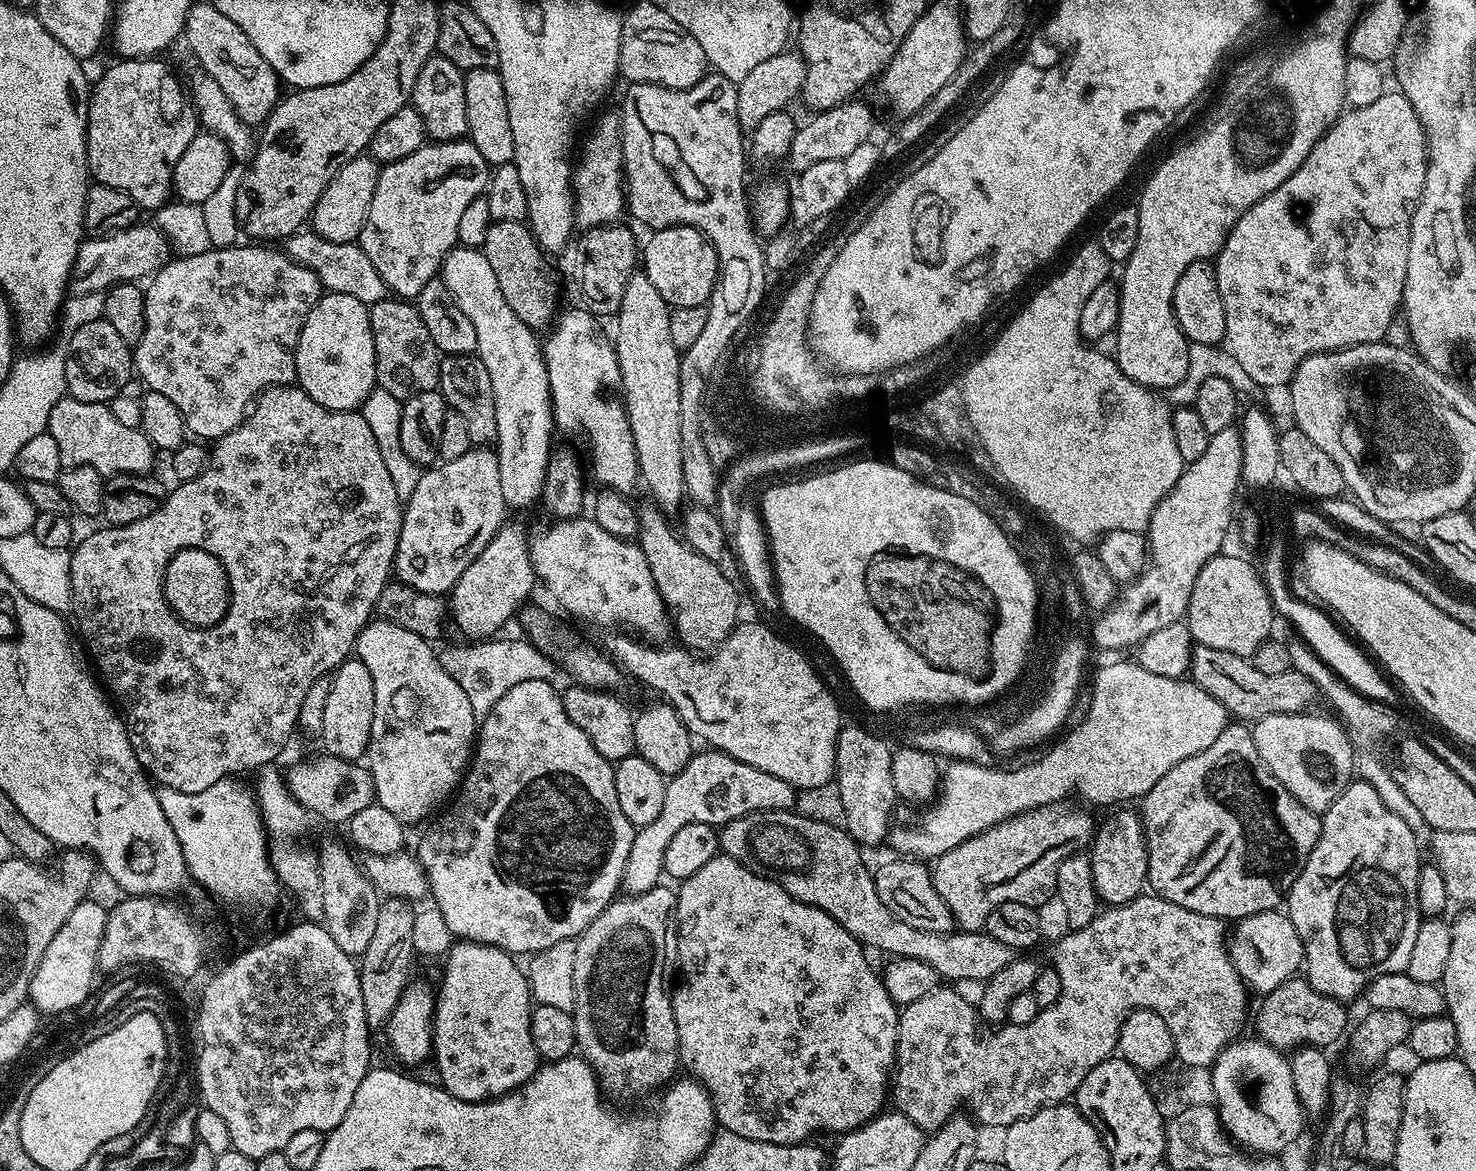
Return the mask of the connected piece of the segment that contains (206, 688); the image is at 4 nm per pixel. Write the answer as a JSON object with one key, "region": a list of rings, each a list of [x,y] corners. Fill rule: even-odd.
{"region":[[[299,386],[264,389],[241,424],[211,445],[208,465],[202,474],[175,486],[177,488],[165,495],[164,504],[158,506],[154,514],[146,514],[146,518],[138,518],[138,522],[130,524],[103,526],[71,549],[71,611],[76,612],[75,627],[78,632],[80,627],[79,635],[86,641],[86,652],[95,671],[102,677],[107,691],[118,701],[130,746],[140,765],[157,785],[173,788],[182,794],[198,794],[198,790],[206,790],[214,786],[214,782],[239,777],[239,772],[252,774],[264,764],[273,763],[276,755],[287,746],[292,731],[297,731],[302,698],[306,698],[314,680],[335,672],[343,660],[353,655],[358,634],[373,619],[378,598],[393,575],[404,509],[398,490],[394,490],[394,481],[386,471],[386,462],[382,462],[378,438],[374,438],[370,426],[366,426],[364,415],[359,411],[326,410],[326,406],[318,406],[318,402],[314,402],[314,398]],[[183,548],[208,551],[220,560],[228,575],[231,604],[225,616],[210,628],[193,628],[181,621],[164,596],[167,564]]]}

